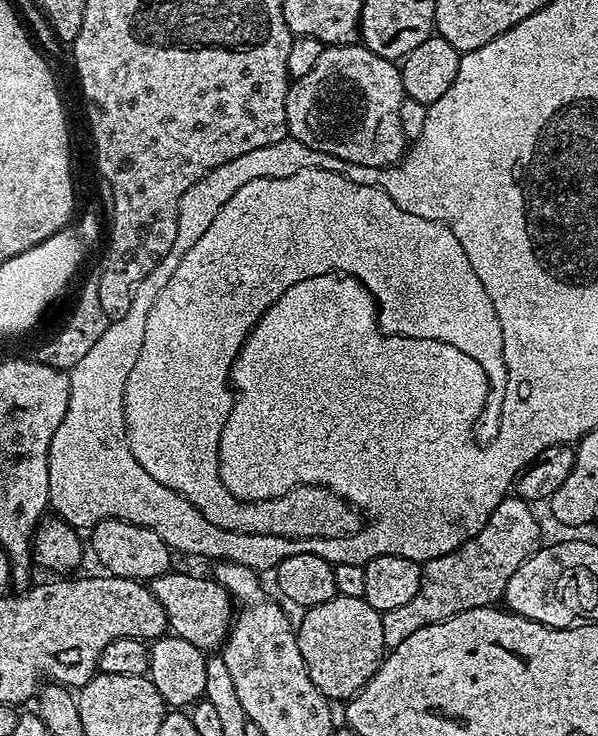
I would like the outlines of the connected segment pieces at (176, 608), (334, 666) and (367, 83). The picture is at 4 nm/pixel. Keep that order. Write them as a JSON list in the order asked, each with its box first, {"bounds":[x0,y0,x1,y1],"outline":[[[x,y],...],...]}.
[{"bounds":[150,571,234,654],"outline":[[[168,571],[165,576],[159,576],[157,580],[151,581],[150,587],[154,598],[158,598],[158,602],[162,602],[162,610],[166,610],[171,635],[186,638],[186,642],[190,642],[190,646],[198,646],[201,652],[208,654],[219,649],[228,638],[228,632],[232,628],[234,619],[234,601],[231,594],[215,578],[208,577],[207,580],[202,575],[178,574]]]},{"bounds":[295,594,386,702],"outline":[[[337,594],[330,598],[330,602],[322,602],[322,606],[314,606],[303,613],[304,616],[295,625],[296,641],[298,650],[302,650],[302,662],[306,662],[306,670],[310,682],[322,690],[322,694],[327,696],[329,701],[347,702],[352,697],[358,695],[374,678],[374,674],[379,670],[380,664],[385,658],[386,649],[382,638],[382,615],[374,610],[364,601],[364,598],[346,598]]]},{"bounds":[284,43,406,166],"outline":[[[363,43],[334,44],[325,47],[324,53],[315,63],[314,68],[300,79],[291,81],[284,109],[286,110],[286,122],[288,123],[288,136],[291,139],[302,142],[314,150],[330,155],[336,162],[342,162],[355,166],[364,166],[364,148],[368,144],[360,144],[368,138],[376,138],[376,132],[370,132],[370,126],[366,128],[366,116],[397,116],[398,110],[402,110],[402,102],[406,99],[399,67],[393,61],[386,58],[378,58],[374,50],[365,48]]]}]

